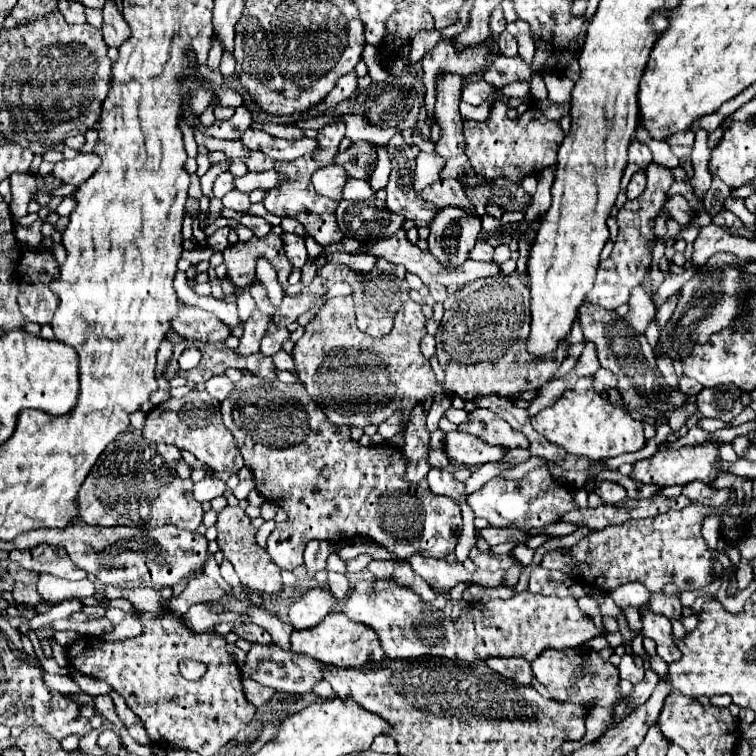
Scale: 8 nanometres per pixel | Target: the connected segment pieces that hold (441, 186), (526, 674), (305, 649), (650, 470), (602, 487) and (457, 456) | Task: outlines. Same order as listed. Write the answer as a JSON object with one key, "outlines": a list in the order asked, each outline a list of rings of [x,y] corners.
{"outlines":[[[[438,180],[436,184],[428,186],[422,192],[422,200],[432,202],[438,208],[456,206],[456,208],[462,208],[462,210],[474,210],[472,202],[468,200],[468,196],[462,190],[462,186],[458,184],[458,180]]],[[[488,658],[486,664],[498,674],[512,678],[518,684],[532,686],[531,665],[524,658]]],[[[330,612],[318,626],[310,630],[294,630],[292,650],[298,654],[306,654],[314,660],[336,664],[342,668],[362,668],[362,666],[380,664],[382,660],[386,660],[378,634],[370,626],[346,618],[342,612]]],[[[706,440],[702,444],[692,444],[678,450],[658,450],[652,458],[636,462],[630,476],[644,484],[658,484],[658,486],[674,486],[674,484],[686,486],[694,480],[712,484],[720,474],[720,468],[718,468],[720,444],[722,444],[720,440]]],[[[598,480],[596,482],[596,494],[604,500],[604,504],[610,502],[622,502],[626,498],[626,490],[624,486],[620,486],[614,480]]],[[[448,432],[446,434],[446,452],[450,456],[450,460],[462,464],[462,466],[482,466],[486,462],[496,462],[502,460],[504,454],[508,452],[504,446],[490,446],[484,440],[472,436],[472,434],[464,434],[464,432]]]]}

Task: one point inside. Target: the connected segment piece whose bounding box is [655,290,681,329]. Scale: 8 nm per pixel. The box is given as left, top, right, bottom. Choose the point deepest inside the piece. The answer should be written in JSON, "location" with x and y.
{"location":[663,315]}

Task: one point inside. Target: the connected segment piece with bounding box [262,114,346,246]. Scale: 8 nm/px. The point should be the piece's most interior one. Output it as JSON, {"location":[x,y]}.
{"location":[295,197]}

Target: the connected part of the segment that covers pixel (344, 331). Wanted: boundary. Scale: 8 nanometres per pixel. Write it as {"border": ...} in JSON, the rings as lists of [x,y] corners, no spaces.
{"border":[[[332,298],[332,300],[318,312],[318,316],[316,316],[310,324],[306,324],[306,332],[304,332],[302,340],[296,342],[296,348],[294,348],[294,352],[292,352],[292,358],[294,358],[294,362],[296,362],[298,380],[306,386],[310,398],[314,398],[314,392],[332,392],[332,394],[330,394],[332,398],[328,398],[328,402],[322,404],[322,410],[324,410],[324,414],[330,418],[330,422],[334,422],[334,424],[338,424],[338,426],[340,426],[340,424],[360,426],[360,428],[364,428],[364,426],[368,426],[368,424],[376,424],[376,426],[378,426],[378,424],[382,424],[386,418],[390,418],[390,416],[392,416],[394,412],[398,412],[398,410],[402,410],[404,422],[408,422],[408,420],[410,420],[410,410],[412,410],[418,402],[424,402],[424,408],[430,410],[432,394],[434,394],[434,390],[436,390],[436,376],[434,376],[434,372],[432,372],[432,366],[430,366],[430,362],[428,362],[428,360],[422,356],[422,352],[420,352],[420,340],[422,340],[422,336],[426,334],[426,326],[424,326],[424,324],[426,324],[426,318],[424,318],[424,314],[422,314],[420,304],[416,304],[414,300],[408,300],[408,302],[402,304],[402,308],[396,312],[392,332],[390,332],[388,336],[384,336],[384,338],[370,338],[370,336],[364,336],[364,332],[360,332],[358,326],[356,326],[356,314],[354,314],[354,302],[352,302],[352,298]]]}

